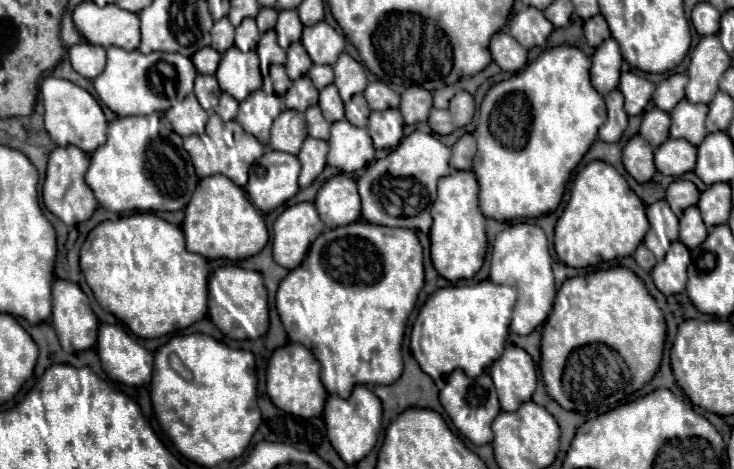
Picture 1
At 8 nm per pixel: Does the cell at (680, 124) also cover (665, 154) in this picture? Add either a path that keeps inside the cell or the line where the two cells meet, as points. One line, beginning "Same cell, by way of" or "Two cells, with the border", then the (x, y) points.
Two cells, with the border (670, 137), (674, 139), (687, 140), (687, 142), (691, 142), (693, 146), (697, 147)

